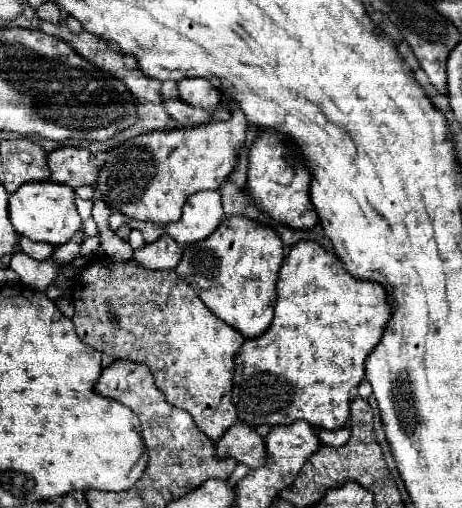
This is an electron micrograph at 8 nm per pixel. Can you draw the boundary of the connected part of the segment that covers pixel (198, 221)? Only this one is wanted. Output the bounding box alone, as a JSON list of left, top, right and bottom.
[109,191,224,245]

